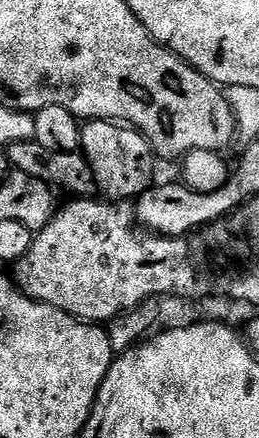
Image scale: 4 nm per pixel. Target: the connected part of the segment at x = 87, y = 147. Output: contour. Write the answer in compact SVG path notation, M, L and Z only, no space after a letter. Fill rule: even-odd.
M107 119L86 122L81 130L81 151L91 165L96 190L106 200L133 201L154 186L158 156L144 135L128 125Z

